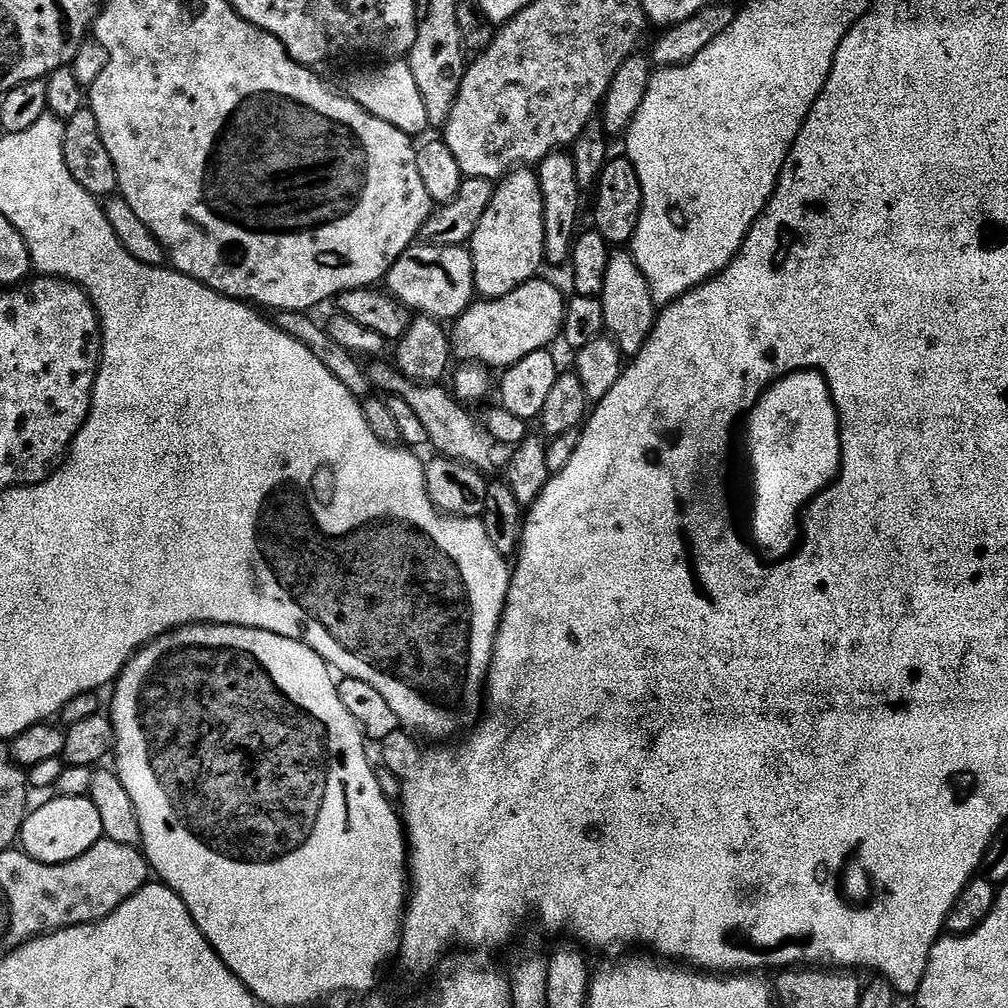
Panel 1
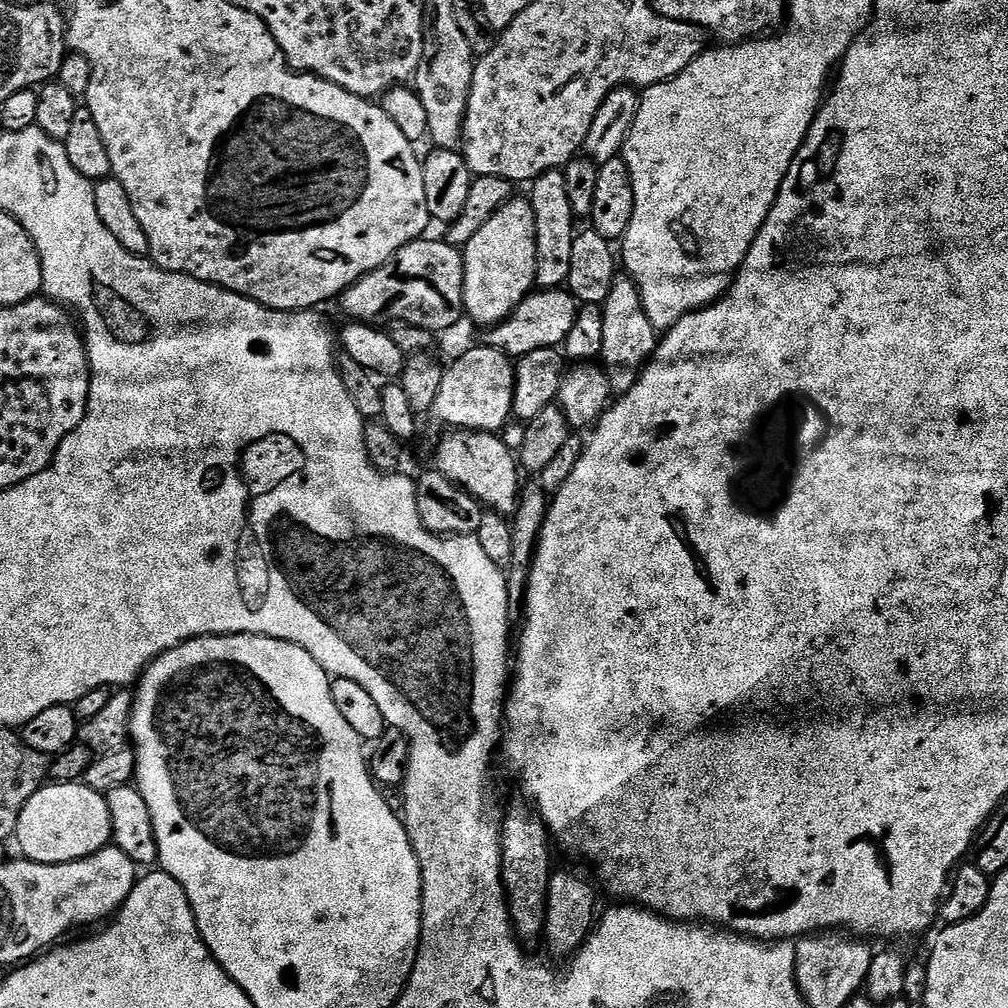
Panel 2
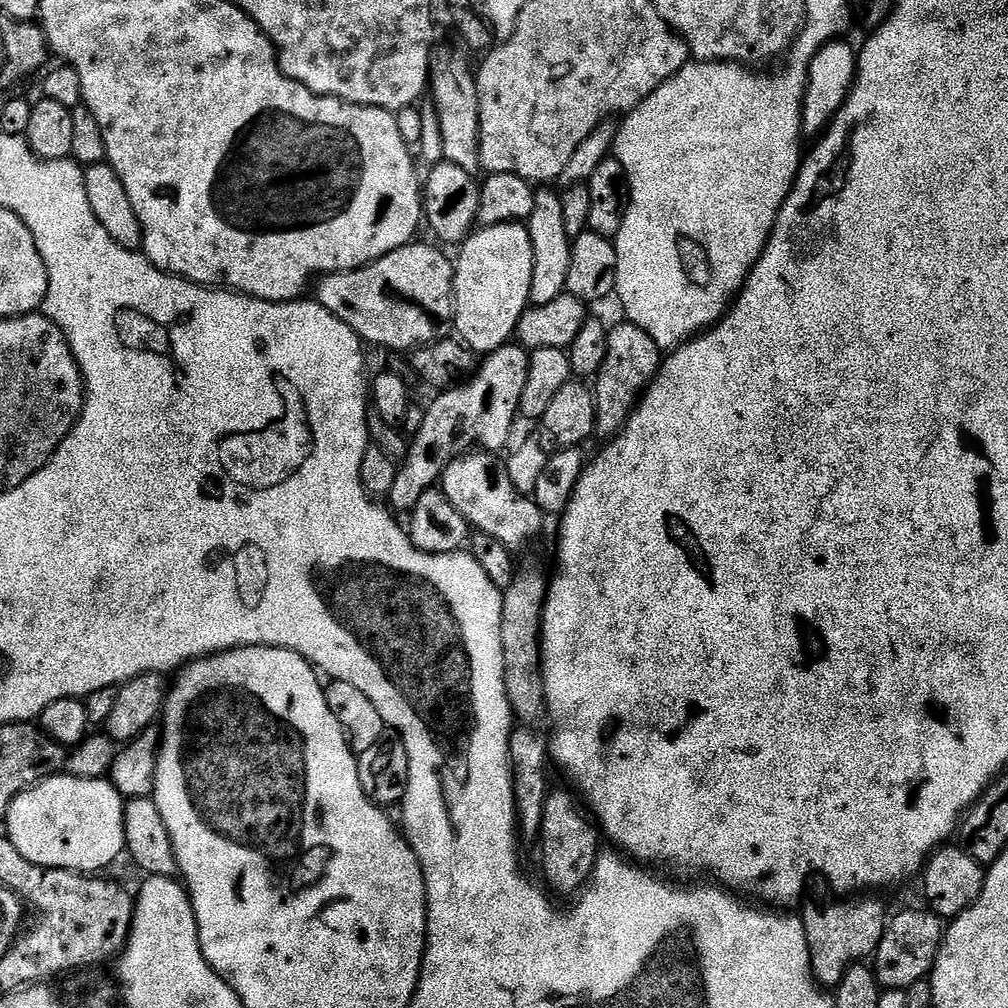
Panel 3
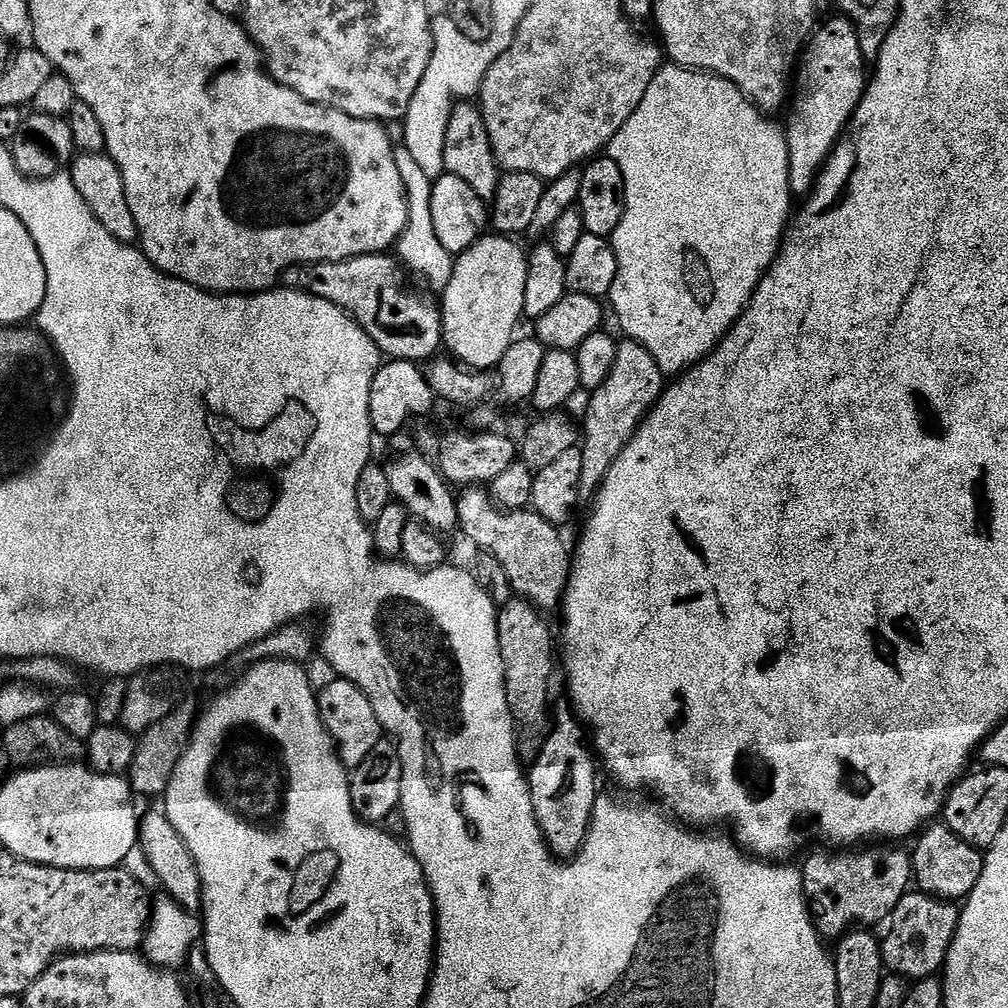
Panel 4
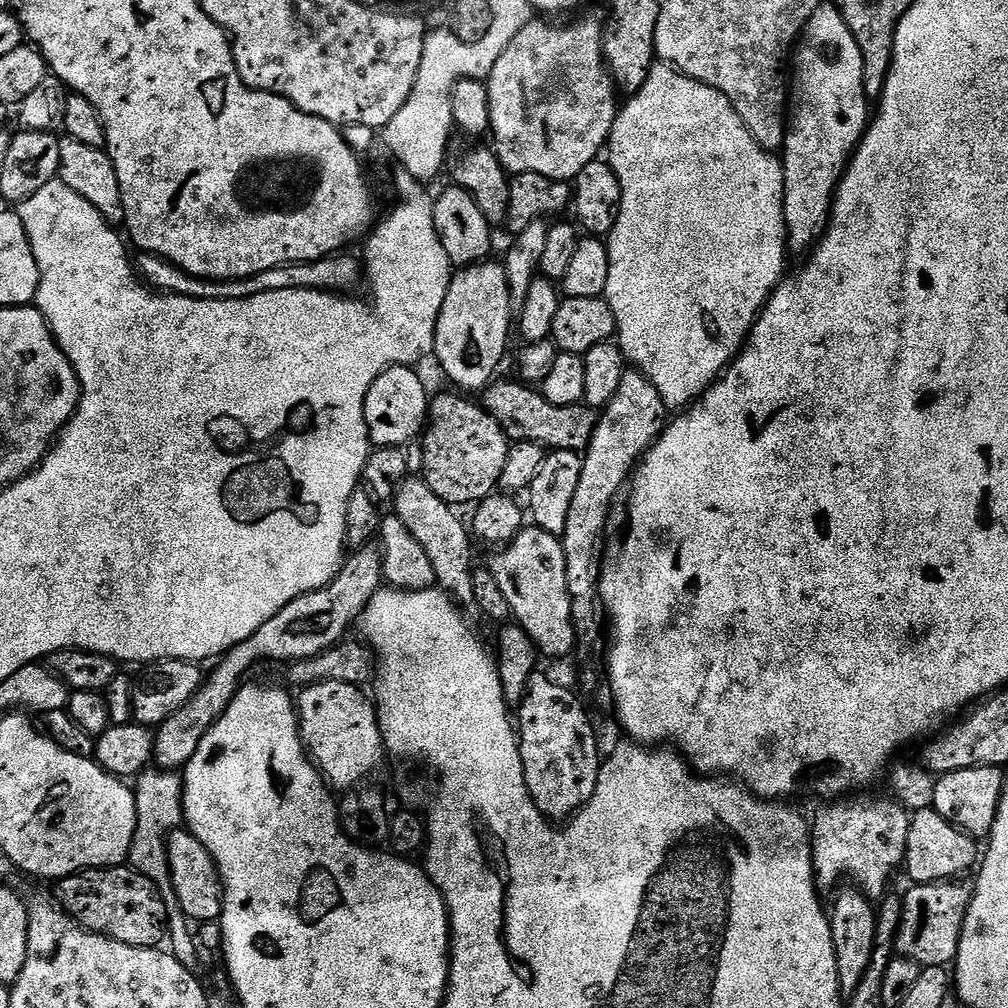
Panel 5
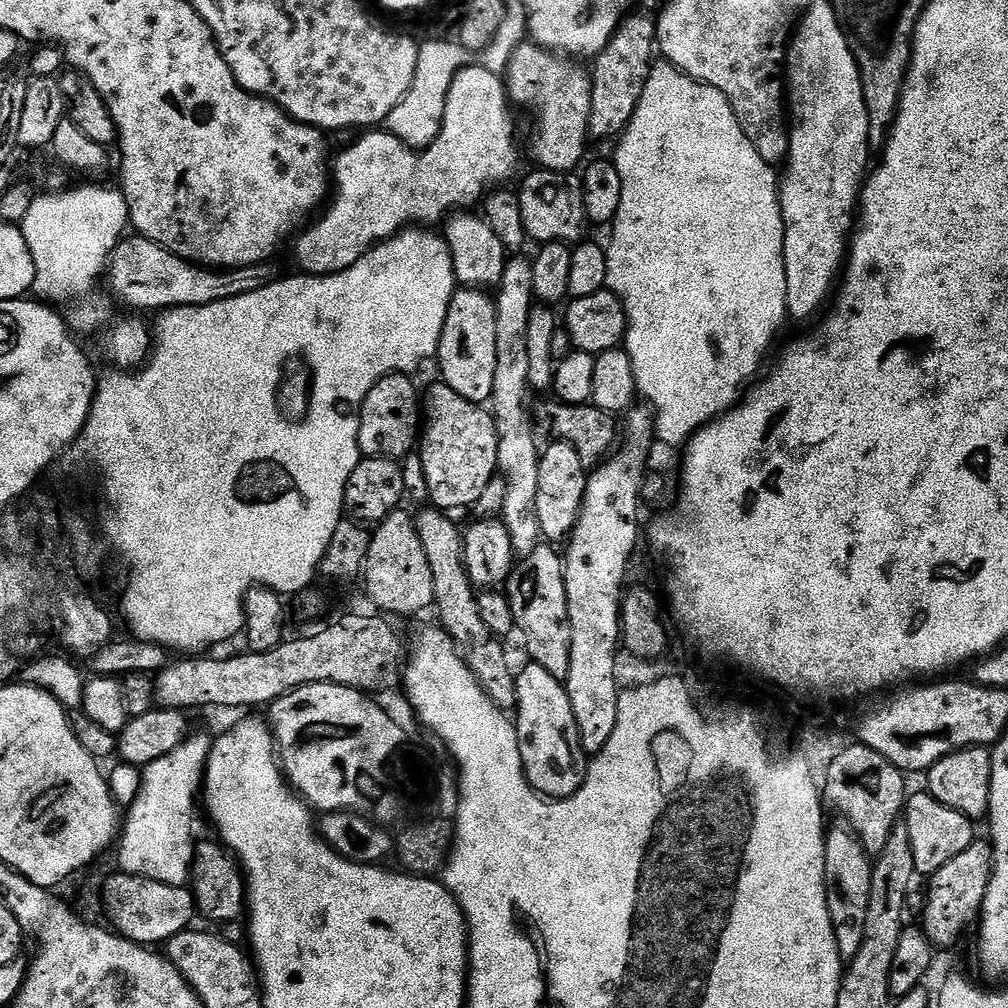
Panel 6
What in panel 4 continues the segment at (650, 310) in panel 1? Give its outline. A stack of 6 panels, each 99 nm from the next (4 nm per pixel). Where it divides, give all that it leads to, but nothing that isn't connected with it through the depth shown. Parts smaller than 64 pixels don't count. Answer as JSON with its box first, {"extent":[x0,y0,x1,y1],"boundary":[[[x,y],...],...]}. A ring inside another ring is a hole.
{"extent":[579,339,666,497],"boundary":[[[621,339],[610,378],[606,378],[604,385],[587,397],[588,409],[584,412],[582,443],[579,445],[582,450],[581,497],[591,497],[600,489],[610,466],[614,466],[618,454],[622,454],[648,412],[659,402],[665,387],[666,373],[658,366],[658,362],[654,362],[654,354],[650,354],[650,350],[638,342]]]}

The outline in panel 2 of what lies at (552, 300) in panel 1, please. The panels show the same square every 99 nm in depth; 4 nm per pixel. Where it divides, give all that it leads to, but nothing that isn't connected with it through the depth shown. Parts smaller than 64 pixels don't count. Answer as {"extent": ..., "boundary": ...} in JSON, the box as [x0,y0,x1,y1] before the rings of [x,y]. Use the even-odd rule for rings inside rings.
{"extent":[487,288,578,358],"boundary":[[[564,288],[536,290],[527,296],[500,324],[489,327],[487,343],[493,348],[503,348],[506,355],[519,358],[534,350],[559,349],[566,334],[574,327],[578,302]]]}

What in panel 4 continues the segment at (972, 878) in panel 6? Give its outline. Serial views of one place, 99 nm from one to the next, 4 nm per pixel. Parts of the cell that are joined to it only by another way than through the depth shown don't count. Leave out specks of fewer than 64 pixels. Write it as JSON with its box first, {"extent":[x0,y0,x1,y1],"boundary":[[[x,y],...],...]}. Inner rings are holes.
{"extent":[880,890,960,982],"boundary":[[[919,890],[909,891],[892,911],[892,929],[880,945],[885,969],[909,982],[935,977],[943,969],[959,921],[960,908],[955,903],[938,900]]]}

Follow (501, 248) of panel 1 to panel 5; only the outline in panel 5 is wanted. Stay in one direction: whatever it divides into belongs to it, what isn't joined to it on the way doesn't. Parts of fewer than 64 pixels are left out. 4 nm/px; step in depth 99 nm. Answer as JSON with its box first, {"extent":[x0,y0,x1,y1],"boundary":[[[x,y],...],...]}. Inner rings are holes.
{"extent":[434,258,514,390],"boundary":[[[489,258],[479,264],[461,267],[455,273],[446,290],[446,302],[442,302],[442,310],[436,323],[436,346],[434,360],[444,367],[444,372],[457,384],[457,389],[477,388],[483,390],[493,383],[497,375],[496,367],[504,360],[504,351],[508,348],[508,331],[514,328],[514,305],[507,272],[503,263]]]}

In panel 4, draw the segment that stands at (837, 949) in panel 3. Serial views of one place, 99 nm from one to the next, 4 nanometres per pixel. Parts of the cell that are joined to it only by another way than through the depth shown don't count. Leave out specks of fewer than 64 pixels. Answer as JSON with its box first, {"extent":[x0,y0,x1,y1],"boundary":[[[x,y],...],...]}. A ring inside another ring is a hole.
{"extent":[802,846,913,942],"boundary":[[[880,846],[869,852],[864,850],[820,850],[813,856],[808,856],[802,863],[804,877],[804,897],[808,899],[808,912],[812,921],[816,923],[821,937],[828,942],[839,941],[840,937],[860,926],[876,926],[889,919],[892,911],[907,896],[910,885],[913,883],[912,858],[907,851],[903,852],[900,846]]]}

